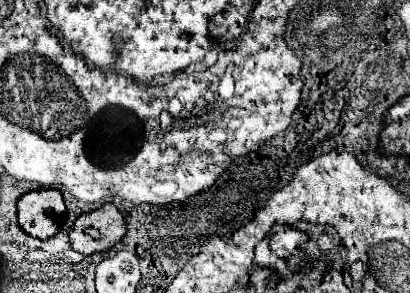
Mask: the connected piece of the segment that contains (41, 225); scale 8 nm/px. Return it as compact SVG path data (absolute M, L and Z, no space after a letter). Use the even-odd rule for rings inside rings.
M57 189L31 191L17 201L21 229L37 239L55 237L65 221L65 211L65 199Z

